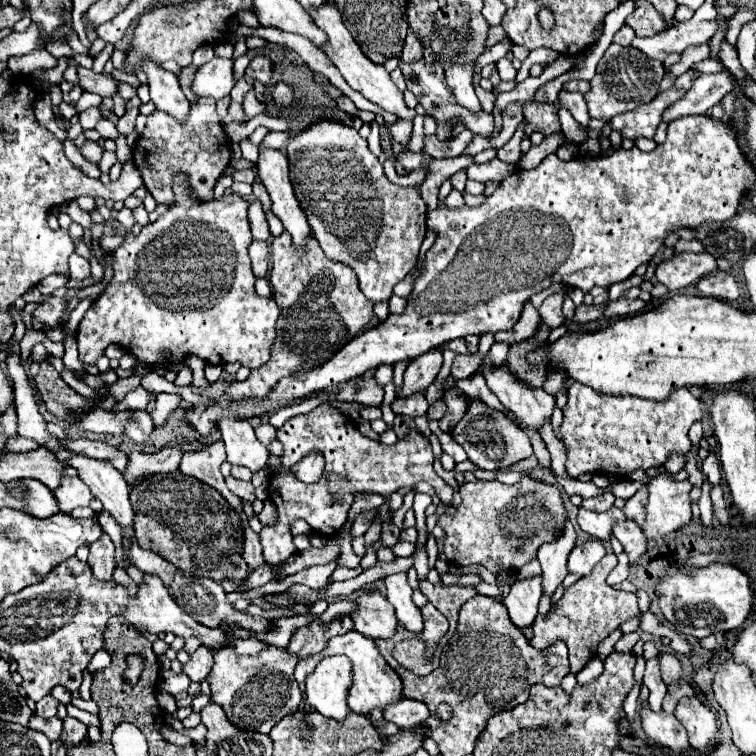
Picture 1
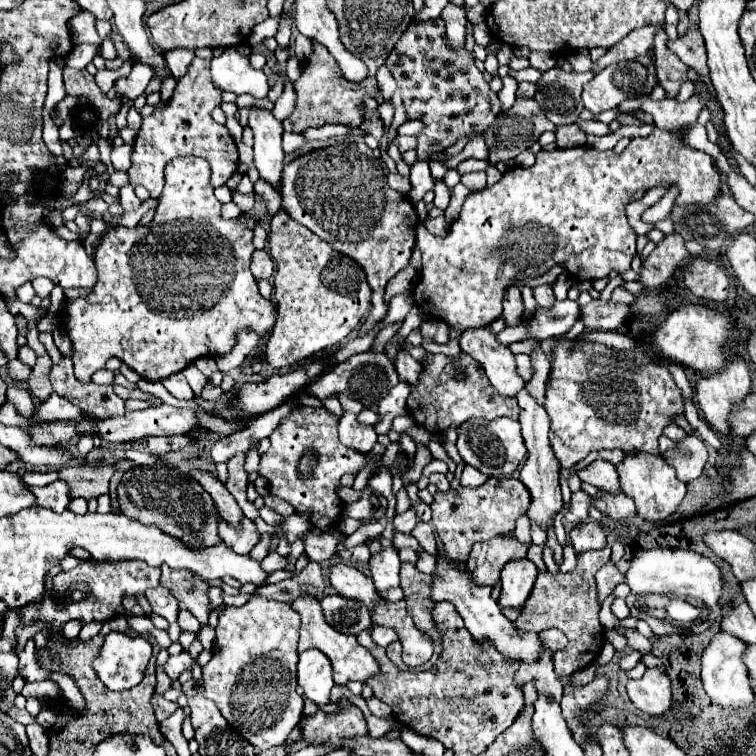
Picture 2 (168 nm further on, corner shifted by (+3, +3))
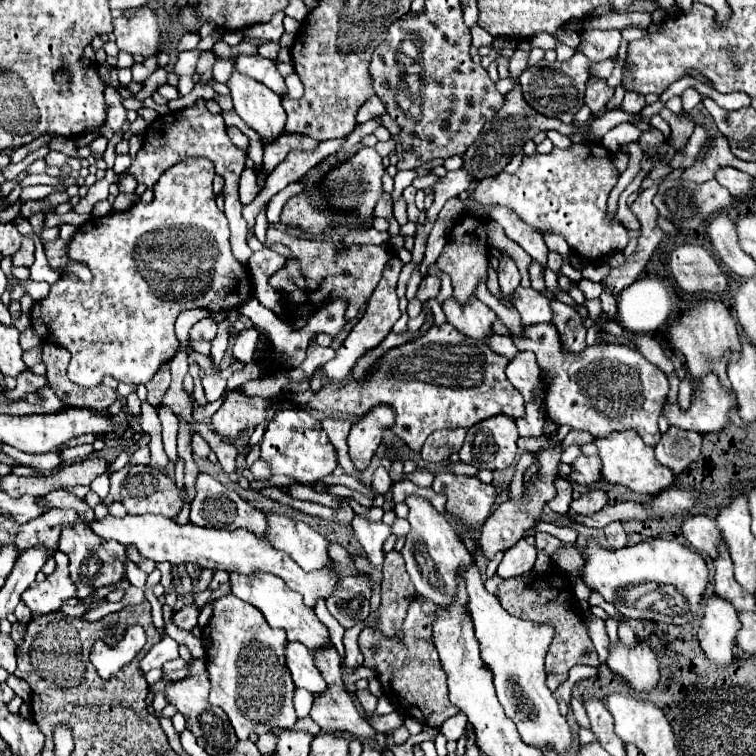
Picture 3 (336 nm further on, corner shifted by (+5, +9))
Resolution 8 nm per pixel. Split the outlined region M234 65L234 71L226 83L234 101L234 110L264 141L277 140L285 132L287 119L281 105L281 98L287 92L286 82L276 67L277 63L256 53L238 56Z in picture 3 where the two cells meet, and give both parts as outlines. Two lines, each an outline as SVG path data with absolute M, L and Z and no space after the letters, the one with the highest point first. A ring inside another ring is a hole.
M256 53L254 55L240 55L234 62L237 71L243 75L256 79L274 93L282 97L287 92L285 77L278 71L277 63Z
M234 68L232 75L226 83L230 90L232 101L234 101L234 110L254 131L256 131L264 141L277 140L279 135L285 132L286 112L281 105L281 95L274 93L256 79L243 75L241 71Z

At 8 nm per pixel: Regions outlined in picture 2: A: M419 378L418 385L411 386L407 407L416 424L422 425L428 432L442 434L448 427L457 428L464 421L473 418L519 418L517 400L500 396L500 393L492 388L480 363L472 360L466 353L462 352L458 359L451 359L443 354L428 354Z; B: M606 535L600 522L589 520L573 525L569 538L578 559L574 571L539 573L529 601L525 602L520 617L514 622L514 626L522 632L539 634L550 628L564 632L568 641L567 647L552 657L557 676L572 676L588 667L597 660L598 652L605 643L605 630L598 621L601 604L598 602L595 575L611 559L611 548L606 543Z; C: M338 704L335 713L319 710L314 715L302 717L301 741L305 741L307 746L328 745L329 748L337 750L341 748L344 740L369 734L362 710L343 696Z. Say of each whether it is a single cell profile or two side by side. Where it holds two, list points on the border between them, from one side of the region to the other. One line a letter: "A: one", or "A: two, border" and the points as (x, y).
A: one
B: two, border (606, 546), (582, 552), (577, 556)
C: one

